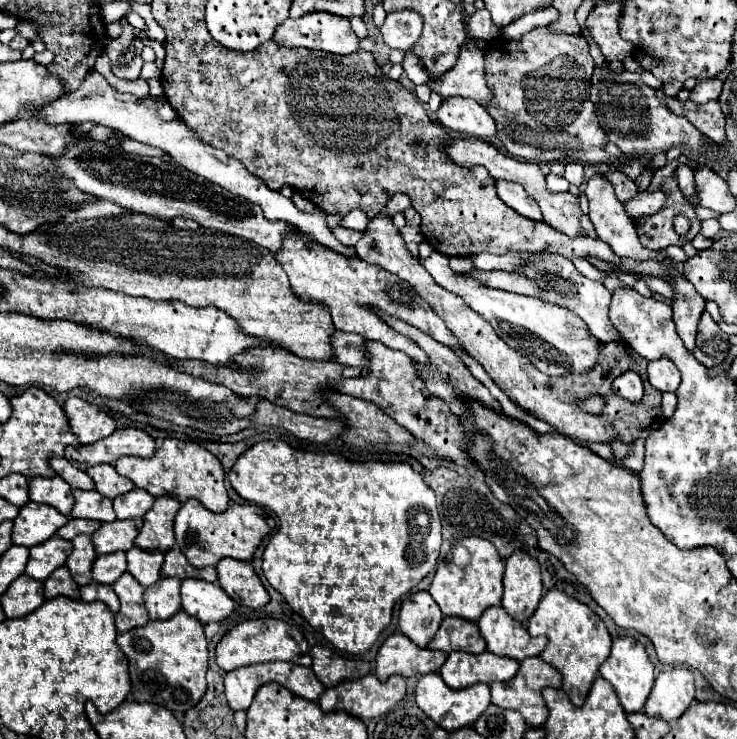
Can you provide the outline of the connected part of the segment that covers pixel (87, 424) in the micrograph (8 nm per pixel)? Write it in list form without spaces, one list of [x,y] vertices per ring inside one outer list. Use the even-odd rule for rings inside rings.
[[[68,398],[64,402],[64,412],[68,416],[70,430],[78,436],[80,444],[92,444],[116,430],[116,422],[104,410],[84,402],[82,398]]]

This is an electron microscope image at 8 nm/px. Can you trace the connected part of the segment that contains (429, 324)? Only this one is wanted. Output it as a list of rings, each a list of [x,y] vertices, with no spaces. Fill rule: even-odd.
[[[288,238],[288,242],[284,242],[284,250],[280,254],[276,254],[276,260],[280,260],[280,264],[284,264],[284,270],[292,282],[292,288],[296,294],[300,294],[300,298],[320,300],[330,306],[332,322],[342,332],[356,332],[368,340],[378,340],[378,342],[386,344],[388,348],[402,350],[412,360],[428,366],[430,358],[426,356],[426,352],[410,338],[392,330],[378,316],[378,310],[382,310],[394,318],[400,318],[400,320],[416,326],[418,330],[422,330],[424,334],[432,336],[434,340],[450,346],[452,350],[466,354],[466,350],[462,348],[458,338],[448,330],[444,320],[428,306],[428,302],[424,298],[420,298],[420,294],[416,294],[416,290],[412,286],[408,286],[408,282],[404,282],[402,278],[398,278],[396,274],[390,274],[388,270],[384,270],[380,266],[368,264],[360,258],[346,258],[320,244],[308,248],[308,246],[304,246],[304,242],[300,242],[300,238]]]

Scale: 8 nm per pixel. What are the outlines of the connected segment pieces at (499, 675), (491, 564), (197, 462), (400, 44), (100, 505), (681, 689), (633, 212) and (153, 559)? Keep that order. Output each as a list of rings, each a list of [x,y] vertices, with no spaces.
[[[452,652],[448,654],[444,666],[440,668],[440,676],[448,688],[460,690],[472,684],[490,684],[490,682],[508,682],[518,672],[518,662],[512,658],[500,658],[492,652],[468,654],[468,652]]]
[[[464,538],[451,548],[447,557],[451,561],[438,566],[428,590],[444,616],[476,622],[488,606],[500,606],[504,560],[496,554],[492,542],[484,542],[484,538]]]
[[[166,438],[162,448],[156,450],[152,458],[138,456],[122,456],[116,460],[116,470],[130,478],[138,488],[148,490],[152,496],[172,496],[178,502],[186,502],[188,498],[200,500],[210,512],[224,512],[230,506],[230,498],[224,486],[224,470],[220,460],[208,452],[206,448],[190,442]]]
[[[400,10],[386,16],[382,28],[382,38],[390,48],[410,50],[422,32],[422,18],[414,10]]]
[[[74,490],[76,504],[72,508],[72,518],[88,518],[98,522],[114,522],[116,514],[112,500],[100,496],[96,490]]]
[[[674,668],[656,676],[644,712],[666,722],[680,718],[694,700],[694,676],[688,668]]]
[[[658,190],[658,192],[642,192],[640,198],[636,198],[634,202],[628,202],[624,204],[626,206],[626,212],[632,216],[632,218],[640,218],[640,216],[650,216],[650,214],[656,214],[660,208],[664,208],[668,200],[668,194],[664,190]]]
[[[138,546],[126,552],[128,572],[146,588],[152,586],[160,578],[160,566],[164,562],[164,554],[160,550],[142,550]]]

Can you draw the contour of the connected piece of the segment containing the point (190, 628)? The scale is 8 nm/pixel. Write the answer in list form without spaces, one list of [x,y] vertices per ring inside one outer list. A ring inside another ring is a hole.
[[[184,610],[168,620],[150,620],[146,626],[118,636],[118,646],[130,662],[132,696],[136,702],[156,702],[172,712],[186,712],[206,692],[208,640],[204,626]]]

